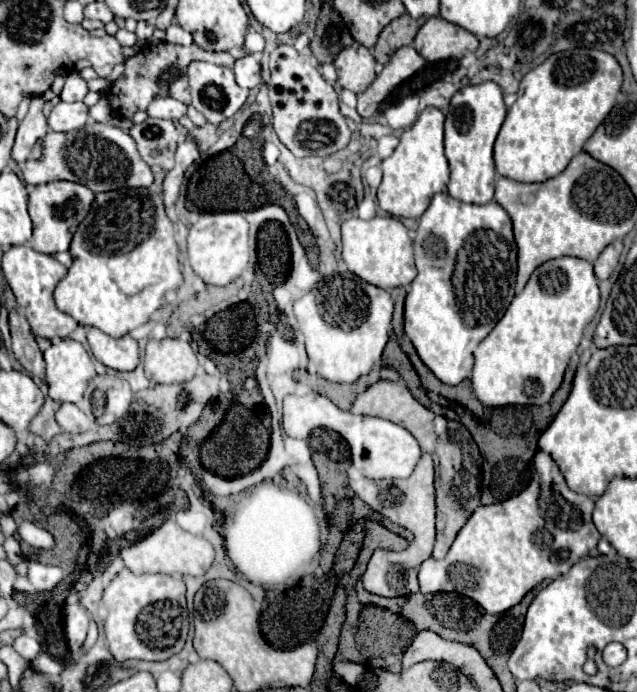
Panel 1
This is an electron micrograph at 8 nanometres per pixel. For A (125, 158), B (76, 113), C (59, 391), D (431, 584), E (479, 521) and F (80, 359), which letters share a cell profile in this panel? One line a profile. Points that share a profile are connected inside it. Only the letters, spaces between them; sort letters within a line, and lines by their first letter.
A
B
C F
D E

